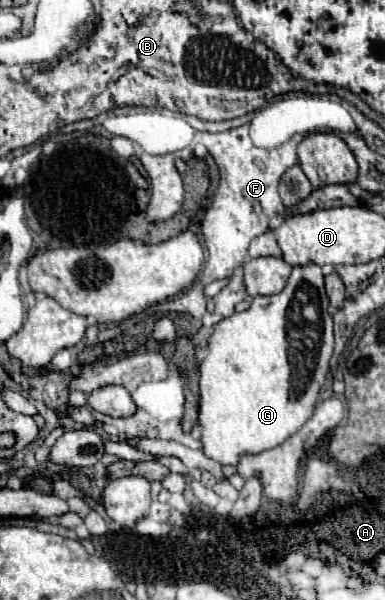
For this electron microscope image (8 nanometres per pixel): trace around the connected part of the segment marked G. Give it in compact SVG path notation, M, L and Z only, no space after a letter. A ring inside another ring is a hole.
M307 262L307 266L295 266L287 286L279 292L279 294L271 294L271 296L259 296L253 298L249 310L245 312L235 312L233 316L221 320L215 326L215 332L209 338L209 354L207 358L201 362L199 370L201 370L201 378L199 378L199 388L201 388L201 402L199 402L199 424L203 426L201 430L201 442L203 442L203 452L217 460L219 464L237 464L237 460L243 454L257 454L269 448L275 448L279 444L283 444L291 434L295 434L313 414L319 390L325 382L325 376L329 372L329 358L333 354L333 318L329 314L329 298L325 294L325 276L319 264L315 262Z

